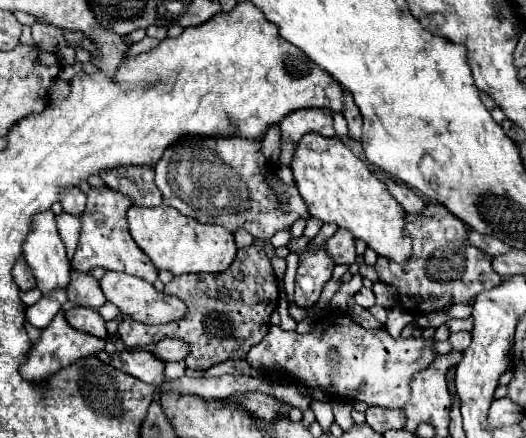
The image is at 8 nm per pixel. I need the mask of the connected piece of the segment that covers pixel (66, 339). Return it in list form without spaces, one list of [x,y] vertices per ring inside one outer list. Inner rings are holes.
[[[59,312],[55,316],[55,320],[51,320],[51,324],[41,332],[41,338],[31,346],[29,352],[29,360],[27,364],[21,368],[21,376],[27,378],[31,384],[43,384],[45,380],[49,380],[51,376],[55,376],[59,370],[71,366],[73,362],[77,362],[83,356],[95,356],[103,350],[105,340],[89,336],[85,332],[79,332],[75,328],[71,328],[65,320],[65,314]]]

